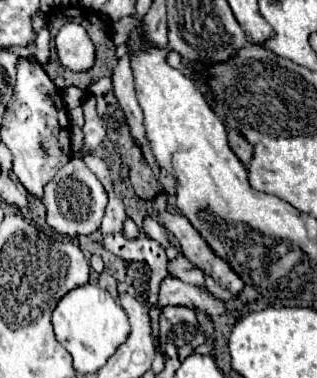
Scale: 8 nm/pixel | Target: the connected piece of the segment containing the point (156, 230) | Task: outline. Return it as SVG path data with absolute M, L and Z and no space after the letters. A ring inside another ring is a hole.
M147 216L145 222L143 222L143 228L145 228L145 232L147 232L153 240L157 240L157 242L161 244L163 250L167 250L167 248L171 246L169 236L167 236L167 230L155 220L155 216Z

